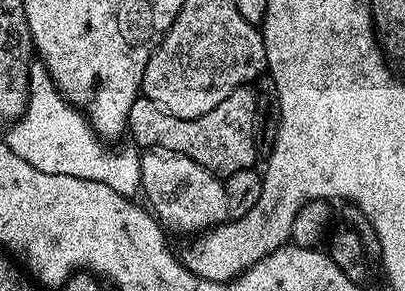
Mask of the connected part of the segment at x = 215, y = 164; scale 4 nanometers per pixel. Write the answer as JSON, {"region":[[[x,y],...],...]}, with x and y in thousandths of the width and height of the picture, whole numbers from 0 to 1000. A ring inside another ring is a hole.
{"region":[[[622,296],[583,299],[521,388],[501,388],[501,402],[444,409],[407,392],[370,340],[343,333],[333,361],[323,361],[314,464],[341,509],[365,512],[400,505],[422,512],[444,533],[472,540],[501,581],[553,608],[625,574],[635,546],[635,478],[625,467],[625,433],[635,423],[635,326]]]}

